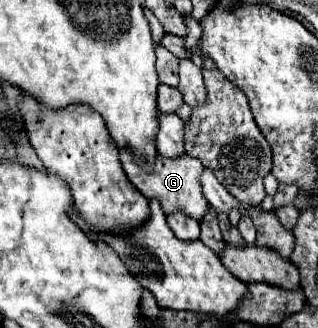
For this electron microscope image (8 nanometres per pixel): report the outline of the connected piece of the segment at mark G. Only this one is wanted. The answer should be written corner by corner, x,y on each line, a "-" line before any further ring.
121,147
121,149
119,149
119,155
121,155
121,163
123,163
123,169
125,169
129,181
131,181
147,199
157,197
157,199
161,201
161,207
163,207
165,213
173,213
175,209
183,209
189,217
193,217
193,219
197,219
197,221
205,215
209,203
207,203
207,199
205,199
203,193
201,193
199,175
201,175
201,167
203,167
203,165
201,165
199,159
193,159
193,157
189,157
187,153
183,153
181,157
175,157
175,159
157,155
151,173
147,173
129,149

